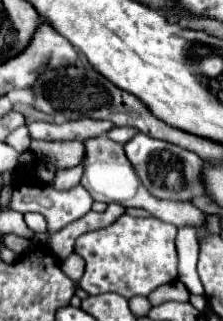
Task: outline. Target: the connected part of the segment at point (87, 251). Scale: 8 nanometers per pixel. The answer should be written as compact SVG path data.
M121 215L113 225L81 235L77 239L75 249L85 259L87 265L85 265L85 275L79 281L79 287L83 287L89 295L113 291L113 293L123 295L125 299L131 299L133 295L149 295L159 285L173 283L177 279L175 235L177 235L175 225L163 223L155 217L131 217L131 215Z

